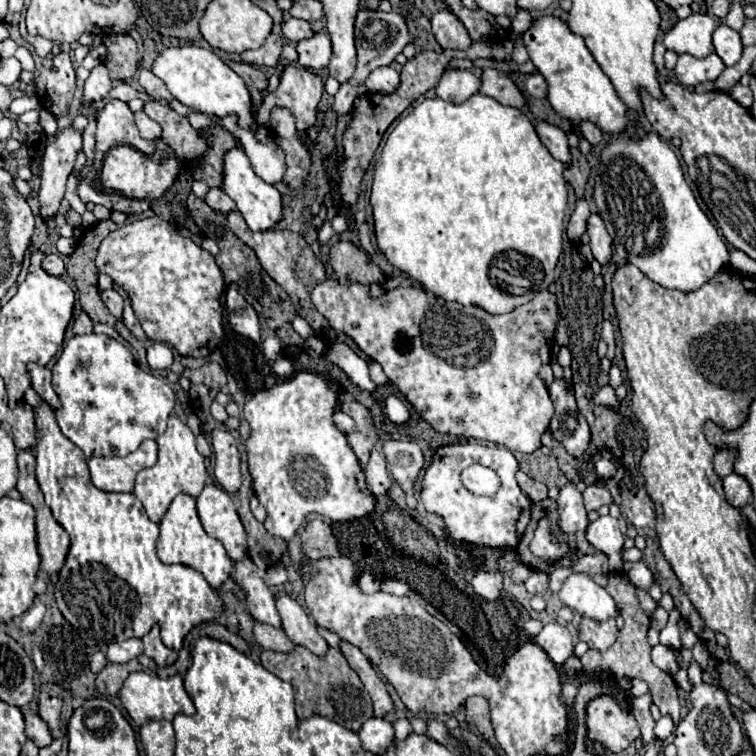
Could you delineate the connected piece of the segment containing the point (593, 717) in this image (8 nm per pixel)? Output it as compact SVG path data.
M598 695L586 705L586 729L588 739L602 743L616 755L640 739L640 727L630 707L622 707L612 695Z

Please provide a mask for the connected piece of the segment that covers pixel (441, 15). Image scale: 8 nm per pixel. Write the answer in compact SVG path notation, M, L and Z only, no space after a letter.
M442 9L434 13L430 23L432 23L432 33L442 49L468 49L470 47L472 39L466 27L460 23L460 19L452 11Z

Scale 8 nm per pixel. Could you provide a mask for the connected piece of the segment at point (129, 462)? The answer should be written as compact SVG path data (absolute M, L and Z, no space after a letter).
M146 439L134 453L126 457L92 457L88 459L94 487L100 491L132 491L138 471L152 467L158 459L158 445Z

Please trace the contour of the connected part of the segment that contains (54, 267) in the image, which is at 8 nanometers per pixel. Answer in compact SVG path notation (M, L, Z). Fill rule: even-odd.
M48 253L42 261L42 269L48 273L48 275L54 275L54 277L60 277L64 273L64 261L60 255L56 253Z

